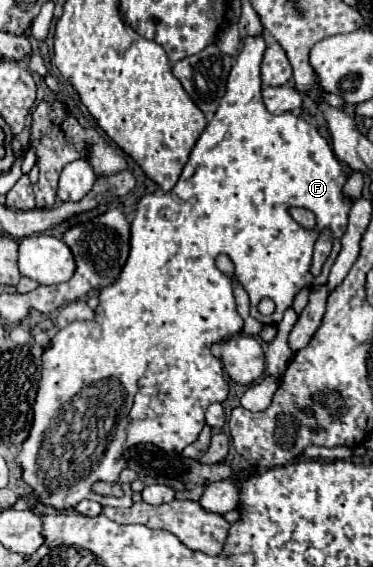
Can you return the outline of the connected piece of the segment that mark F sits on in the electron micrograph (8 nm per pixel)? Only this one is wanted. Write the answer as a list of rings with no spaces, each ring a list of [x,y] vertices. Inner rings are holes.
[[[246,37],[242,41],[240,55],[228,77],[226,95],[222,97],[212,121],[196,141],[176,187],[170,193],[150,193],[140,199],[136,215],[130,223],[130,253],[126,265],[112,285],[100,289],[100,303],[94,319],[74,321],[60,329],[52,337],[52,345],[42,355],[42,379],[34,405],[32,433],[18,447],[16,455],[16,461],[22,467],[22,477],[34,489],[34,495],[40,497],[40,503],[52,505],[54,509],[74,509],[82,499],[92,499],[108,507],[132,505],[130,487],[122,487],[124,495],[116,499],[92,493],[90,485],[94,481],[118,481],[120,443],[126,441],[128,411],[138,391],[136,381],[146,373],[148,361],[174,363],[174,389],[188,393],[192,403],[192,413],[178,413],[178,417],[174,417],[174,429],[170,429],[166,449],[170,445],[172,453],[182,453],[186,445],[196,441],[204,427],[206,407],[228,397],[222,361],[210,353],[210,347],[226,341],[230,331],[242,331],[244,323],[236,311],[232,293],[234,279],[250,295],[250,315],[260,317],[260,323],[264,325],[278,325],[284,311],[292,307],[300,289],[310,289],[312,285],[318,287],[328,281],[330,267],[340,253],[340,239],[346,231],[348,211],[352,207],[352,201],[344,193],[346,175],[342,163],[316,127],[308,125],[290,111],[274,115],[264,107],[260,77],[264,49],[264,37]],[[164,207],[178,211],[178,217],[174,221],[160,217],[158,211]],[[288,207],[310,209],[316,215],[316,227],[304,229],[298,225],[290,217]],[[322,229],[334,231],[334,249],[328,255],[322,273],[312,277],[312,247]],[[220,253],[232,259],[232,275],[224,275],[216,267],[214,261]],[[266,297],[276,303],[276,311],[272,315],[262,315],[258,311],[258,303]]]

